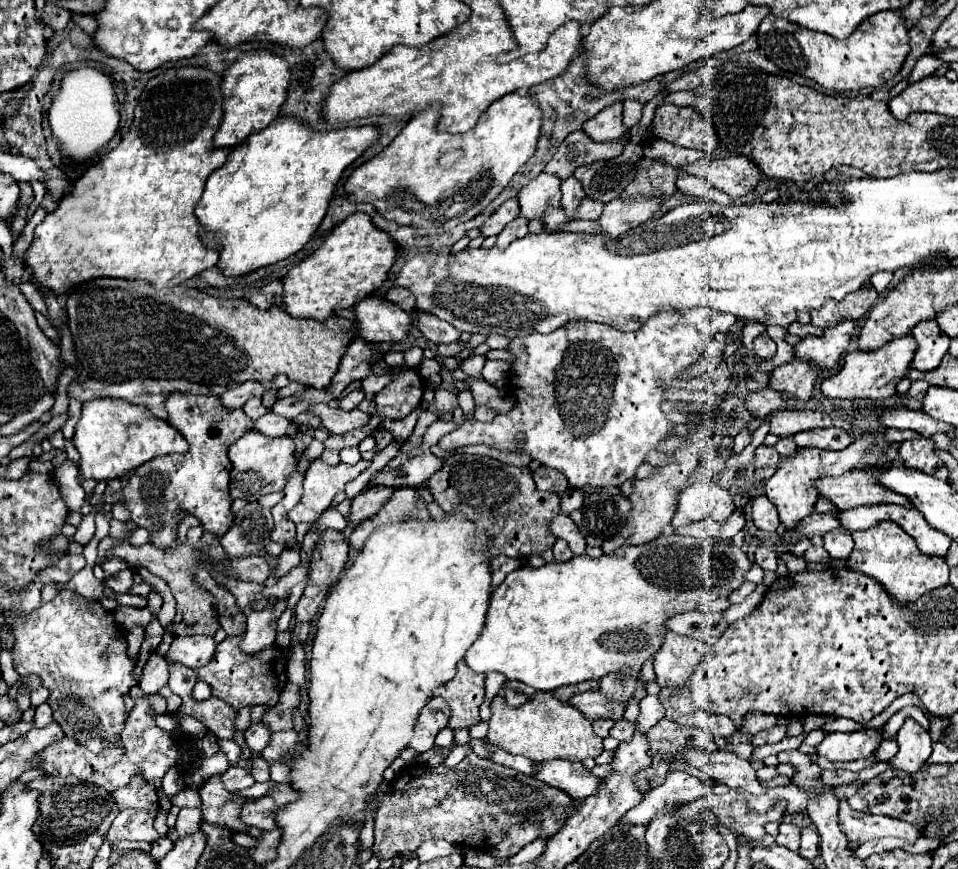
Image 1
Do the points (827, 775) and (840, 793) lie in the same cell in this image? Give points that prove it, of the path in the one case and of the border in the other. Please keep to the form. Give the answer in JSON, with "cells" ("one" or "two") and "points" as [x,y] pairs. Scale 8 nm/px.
{"cells":"two","points":[[830,787],[834,787],[837,785],[846,785],[852,783],[854,780],[856,780],[856,778],[859,778]]}

